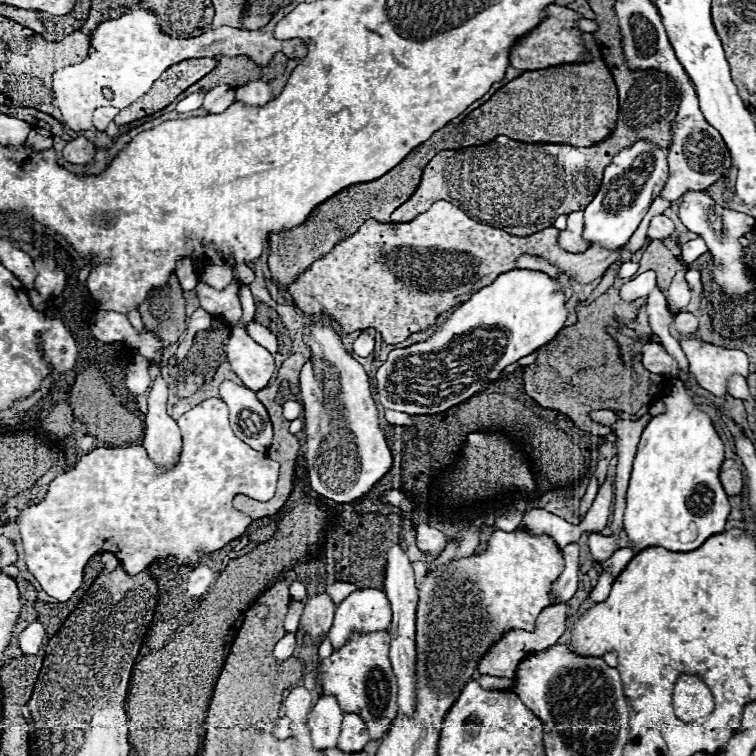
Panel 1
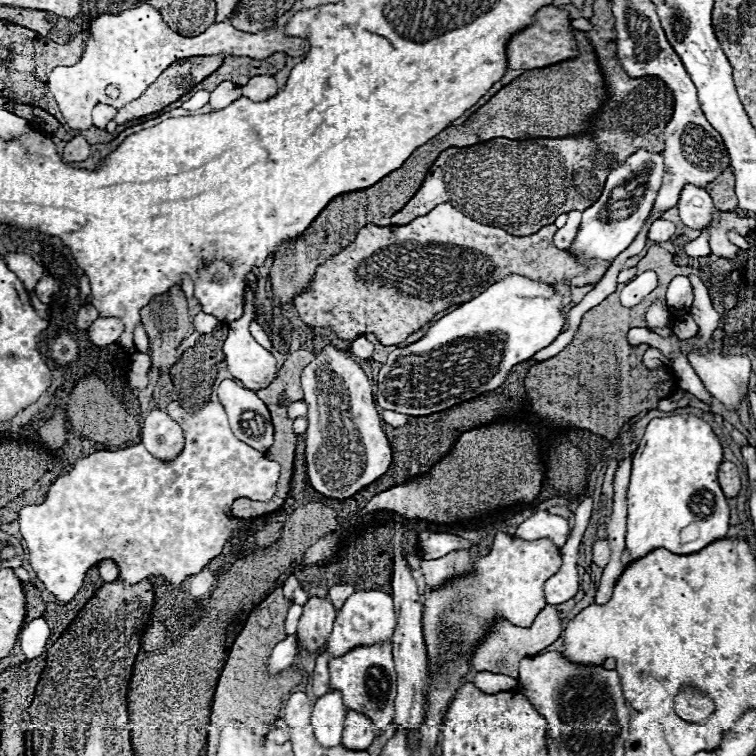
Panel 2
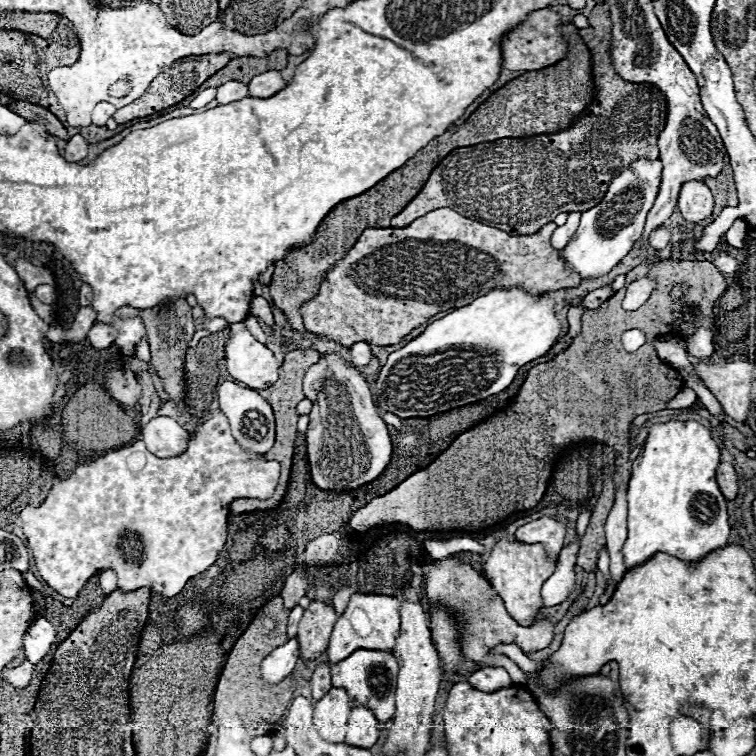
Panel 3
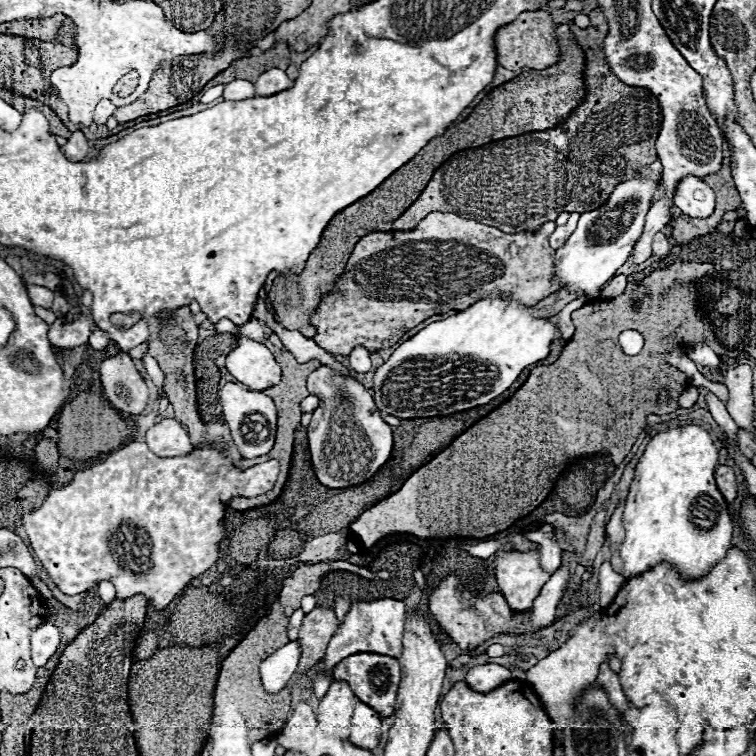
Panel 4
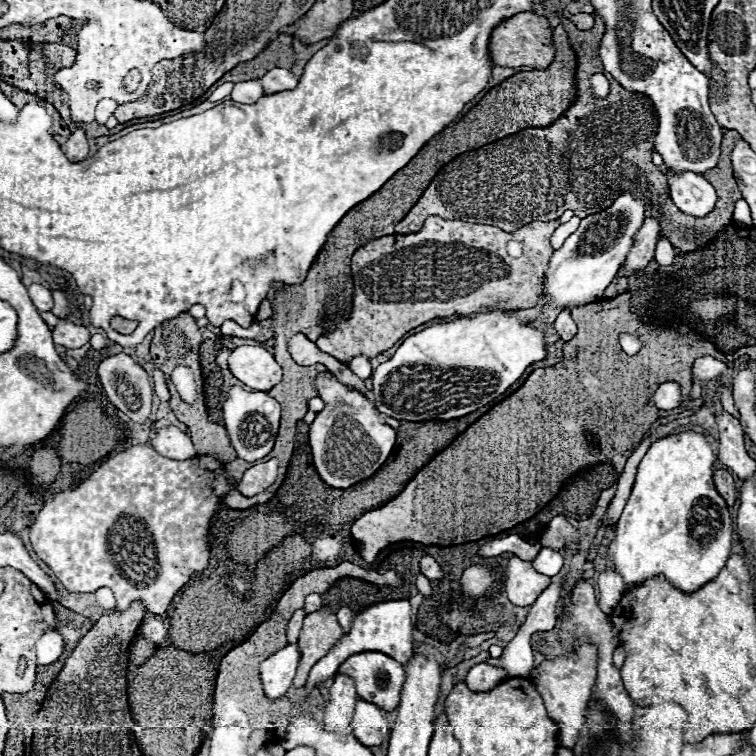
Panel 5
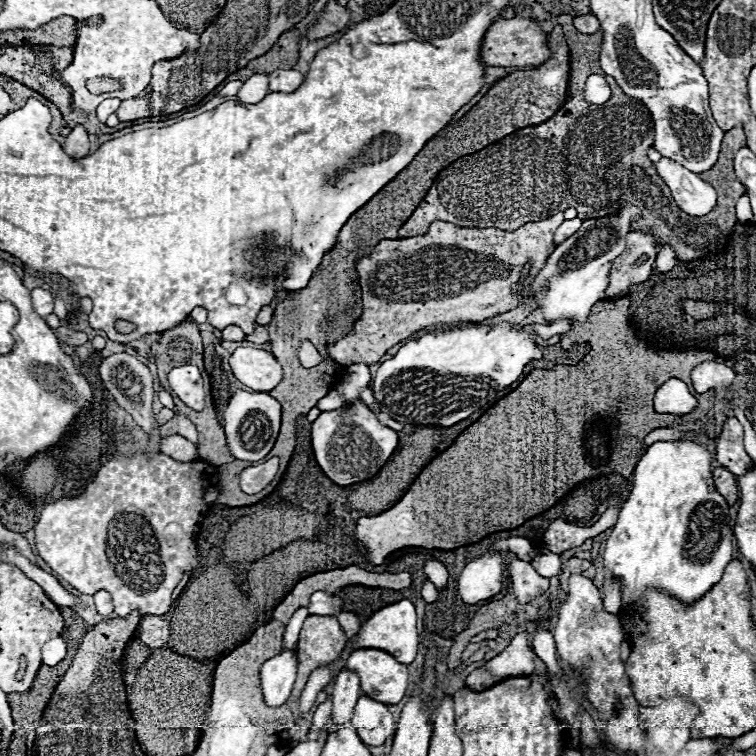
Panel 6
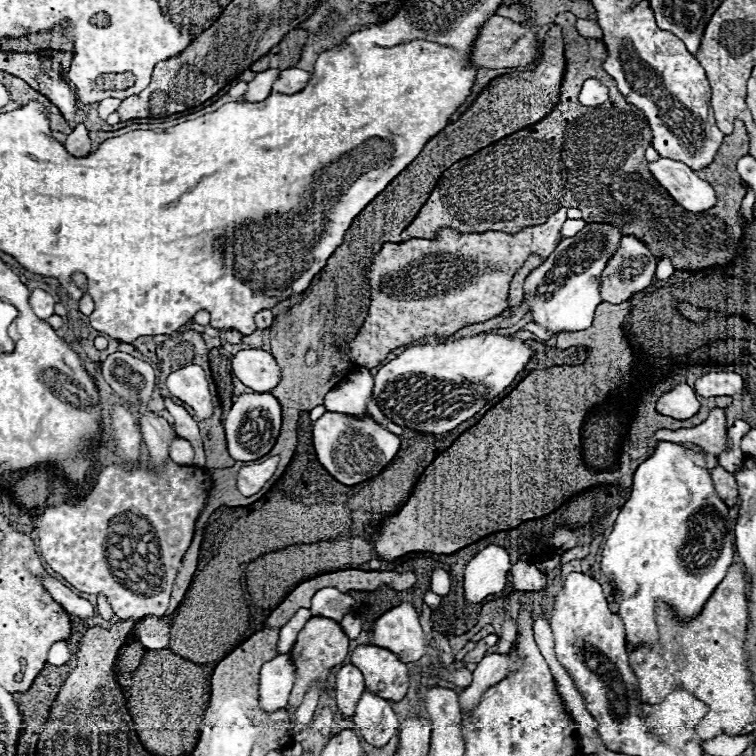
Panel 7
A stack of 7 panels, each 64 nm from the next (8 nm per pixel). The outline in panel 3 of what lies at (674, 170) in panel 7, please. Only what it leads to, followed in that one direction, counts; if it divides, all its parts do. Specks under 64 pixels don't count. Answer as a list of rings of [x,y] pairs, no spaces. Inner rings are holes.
[[[690,180],[690,182],[682,184],[680,198],[678,198],[678,210],[682,212],[682,216],[688,224],[698,224],[698,222],[710,218],[712,208],[714,208],[714,198],[704,182]]]

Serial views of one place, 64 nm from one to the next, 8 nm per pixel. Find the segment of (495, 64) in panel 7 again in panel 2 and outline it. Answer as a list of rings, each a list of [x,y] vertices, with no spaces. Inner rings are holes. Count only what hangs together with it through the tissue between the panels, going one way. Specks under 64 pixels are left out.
[[[544,6],[536,12],[534,24],[524,28],[522,32],[514,34],[508,42],[508,66],[514,70],[534,70],[558,64],[562,60],[570,60],[578,56],[576,40],[574,40],[574,28],[570,26],[572,18],[566,10],[560,10],[556,6]]]

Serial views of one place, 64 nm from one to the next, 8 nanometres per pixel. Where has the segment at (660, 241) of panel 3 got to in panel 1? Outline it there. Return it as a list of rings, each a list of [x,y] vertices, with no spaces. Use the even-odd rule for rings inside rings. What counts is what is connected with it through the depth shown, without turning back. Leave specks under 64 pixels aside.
[[[658,214],[650,220],[650,224],[654,224],[654,240],[664,240],[666,236],[670,236],[674,232],[674,224],[670,218],[666,218],[664,214]]]

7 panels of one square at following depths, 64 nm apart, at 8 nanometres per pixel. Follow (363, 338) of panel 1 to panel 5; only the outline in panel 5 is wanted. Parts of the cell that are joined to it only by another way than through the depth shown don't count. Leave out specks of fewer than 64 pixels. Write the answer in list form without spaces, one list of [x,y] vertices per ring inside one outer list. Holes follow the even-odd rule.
[[[356,356],[354,360],[350,360],[348,362],[348,368],[358,376],[358,378],[362,378],[362,380],[366,380],[370,374],[372,374],[372,366],[370,366],[370,360],[366,358],[366,356]]]

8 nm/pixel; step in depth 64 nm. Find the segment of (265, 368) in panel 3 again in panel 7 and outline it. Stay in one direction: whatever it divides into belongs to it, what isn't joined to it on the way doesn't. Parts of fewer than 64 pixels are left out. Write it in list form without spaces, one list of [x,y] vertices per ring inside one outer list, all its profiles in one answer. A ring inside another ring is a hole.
[[[240,350],[232,360],[232,372],[254,392],[270,392],[280,382],[280,366],[264,350]]]

